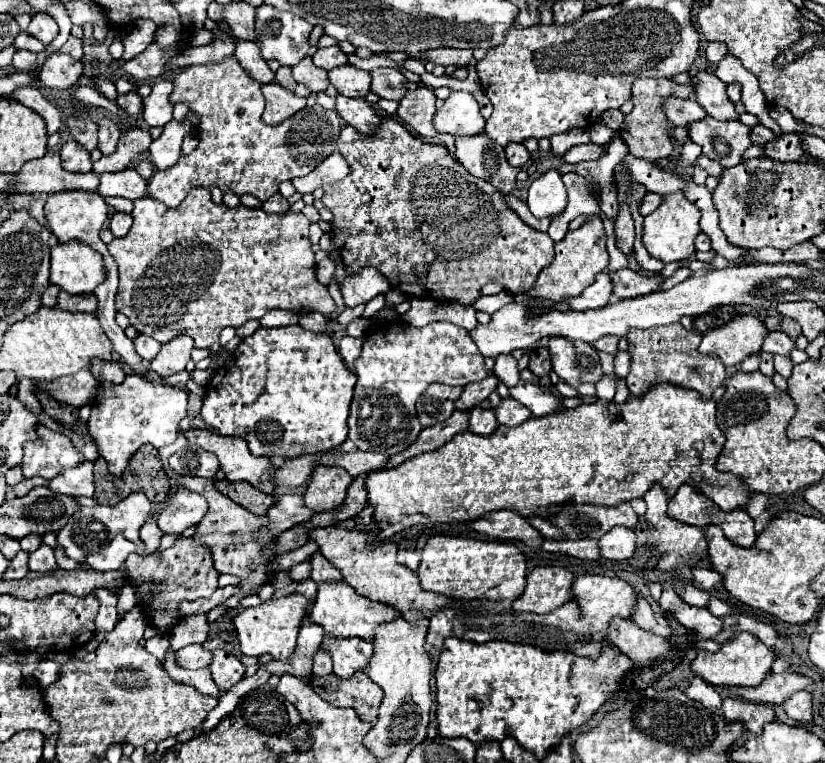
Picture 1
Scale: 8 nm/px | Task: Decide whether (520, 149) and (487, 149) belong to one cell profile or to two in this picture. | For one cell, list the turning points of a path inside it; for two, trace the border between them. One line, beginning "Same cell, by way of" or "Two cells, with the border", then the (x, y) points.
Two cells, with the border (505, 147), (505, 155), (508, 159), (508, 162), (512, 166), (518, 167), (519, 169)

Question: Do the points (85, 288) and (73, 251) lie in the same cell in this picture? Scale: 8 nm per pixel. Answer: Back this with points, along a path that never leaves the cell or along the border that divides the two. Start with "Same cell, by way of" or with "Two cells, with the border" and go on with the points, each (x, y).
Same cell, by way of (91, 278)

